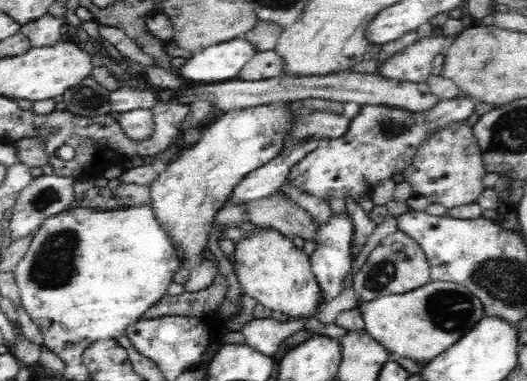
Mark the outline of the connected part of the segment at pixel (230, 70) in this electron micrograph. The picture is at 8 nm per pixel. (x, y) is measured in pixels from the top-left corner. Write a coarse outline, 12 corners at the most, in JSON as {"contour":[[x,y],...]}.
{"contour":[[245,38],[193,54],[179,76],[195,84],[238,78],[258,50]]}

